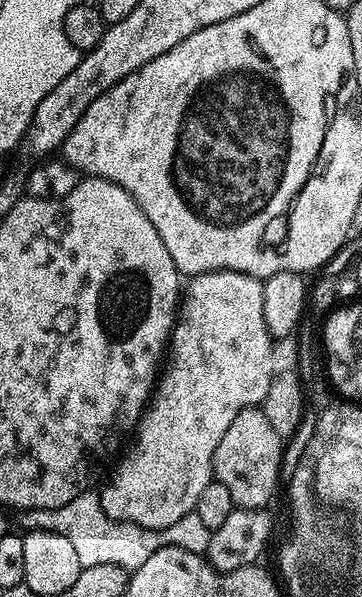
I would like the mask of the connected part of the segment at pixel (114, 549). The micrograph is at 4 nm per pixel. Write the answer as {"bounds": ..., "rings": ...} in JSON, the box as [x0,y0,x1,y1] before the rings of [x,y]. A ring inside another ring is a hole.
{"bounds":[19,490,160,570],"rings":[[[92,490],[85,491],[84,495],[66,502],[66,506],[58,506],[57,508],[25,508],[19,513],[22,529],[52,531],[54,534],[60,534],[68,538],[75,550],[78,550],[78,556],[85,568],[98,566],[99,564],[118,564],[121,568],[127,568],[129,570],[140,568],[142,562],[146,562],[146,558],[150,558],[150,554],[154,554],[160,549],[160,536],[152,536],[152,533],[156,529],[143,528],[125,520],[110,519],[102,506],[99,495],[95,500],[92,500],[95,494],[97,493]]]}

